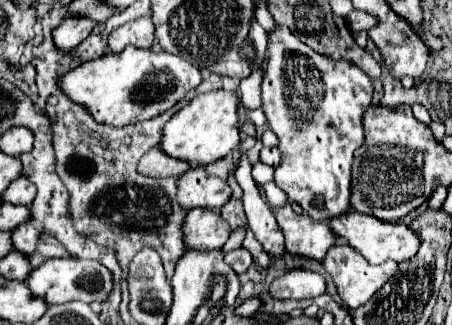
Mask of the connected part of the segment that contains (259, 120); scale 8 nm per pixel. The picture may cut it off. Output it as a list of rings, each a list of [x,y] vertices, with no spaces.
[[[240,101],[240,127],[242,127],[242,123],[244,123],[244,121],[250,121],[250,123],[253,123],[256,127],[263,126],[267,122],[262,109],[248,111],[248,109],[242,105],[242,101]]]

